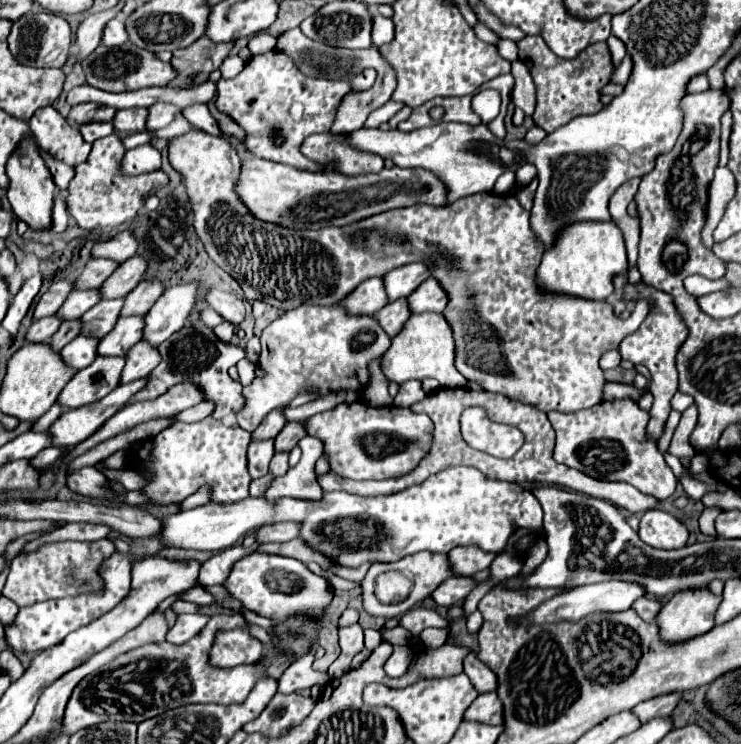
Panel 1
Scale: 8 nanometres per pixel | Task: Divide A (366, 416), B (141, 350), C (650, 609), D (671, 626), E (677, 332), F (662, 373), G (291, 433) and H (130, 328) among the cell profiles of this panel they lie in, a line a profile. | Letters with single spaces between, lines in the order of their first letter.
A
B
C
D
E F
G
H

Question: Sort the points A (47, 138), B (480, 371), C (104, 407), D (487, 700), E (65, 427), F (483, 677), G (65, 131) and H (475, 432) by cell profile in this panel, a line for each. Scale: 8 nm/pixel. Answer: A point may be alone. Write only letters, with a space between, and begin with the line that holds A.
A G
B
C E
D
F
H

